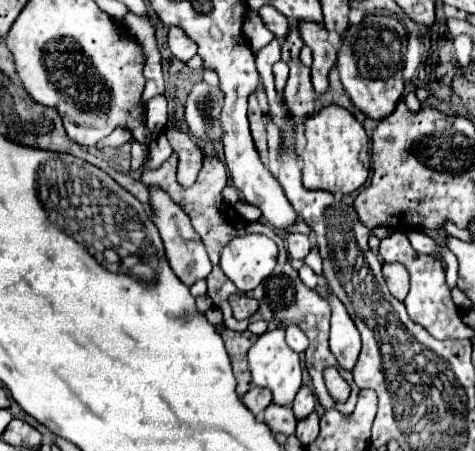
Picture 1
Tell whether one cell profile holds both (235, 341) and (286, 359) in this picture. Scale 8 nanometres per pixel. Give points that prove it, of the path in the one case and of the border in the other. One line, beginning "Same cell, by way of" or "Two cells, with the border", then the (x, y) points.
Two cells, with the border (253, 385), (247, 353), (250, 351), (250, 348), (256, 343), (256, 340), (258, 340), (259, 337)

